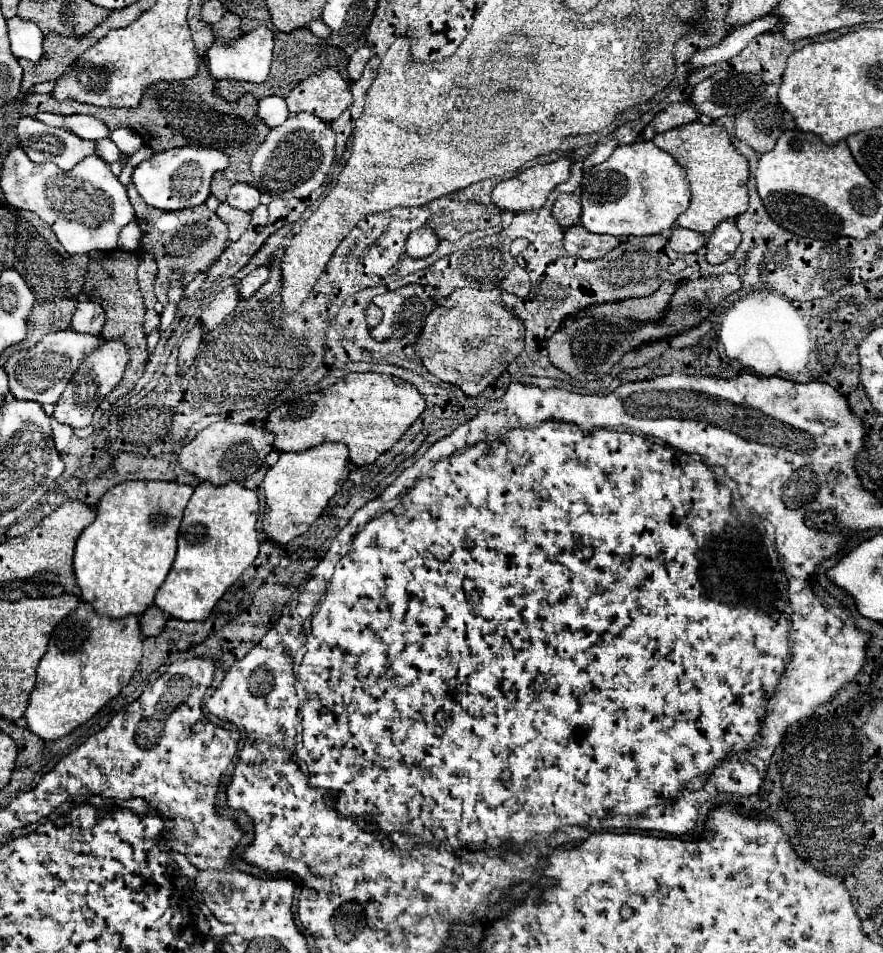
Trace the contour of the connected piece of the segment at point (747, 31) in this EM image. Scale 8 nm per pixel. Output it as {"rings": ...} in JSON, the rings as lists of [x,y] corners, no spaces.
{"rings":[[[769,16],[759,18],[751,24],[743,24],[739,28],[731,28],[719,44],[695,52],[689,60],[689,68],[697,70],[697,68],[703,68],[709,64],[729,62],[733,56],[737,56],[747,46],[747,42],[751,42],[755,36],[769,32],[769,30],[775,30],[775,18],[769,18]]]}

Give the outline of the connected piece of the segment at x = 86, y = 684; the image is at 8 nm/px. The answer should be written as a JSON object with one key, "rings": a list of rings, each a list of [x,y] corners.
{"rings":[[[81,602],[73,614],[69,614],[55,626],[49,640],[49,648],[39,660],[37,682],[29,696],[29,706],[25,710],[27,730],[43,740],[59,740],[67,736],[71,730],[75,730],[79,724],[87,722],[129,684],[141,660],[141,646],[143,644],[141,644],[139,618],[127,616],[127,618],[111,620],[105,616],[97,616],[89,604]]]}

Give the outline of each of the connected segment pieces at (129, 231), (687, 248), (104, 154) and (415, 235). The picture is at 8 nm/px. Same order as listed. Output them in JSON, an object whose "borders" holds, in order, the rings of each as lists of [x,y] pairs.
{"borders":[[[[133,220],[131,224],[127,224],[121,234],[119,234],[119,248],[133,252],[139,250],[139,242],[141,242],[141,230],[139,230],[139,222]]],[[[673,226],[671,236],[669,236],[669,244],[679,254],[699,252],[705,246],[705,234],[695,232],[695,230],[687,230],[687,228]]],[[[103,138],[103,140],[97,142],[97,154],[99,154],[105,162],[109,162],[109,164],[123,158],[121,150],[119,150],[119,148],[115,146],[115,142],[111,142],[109,138]]],[[[421,228],[421,230],[415,230],[409,234],[405,248],[407,248],[407,254],[411,258],[425,258],[425,256],[435,252],[437,244],[439,244],[437,236],[431,230]]]]}

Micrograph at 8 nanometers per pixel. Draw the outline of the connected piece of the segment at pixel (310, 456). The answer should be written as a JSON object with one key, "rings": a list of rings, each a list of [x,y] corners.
{"rings":[[[325,442],[305,452],[283,452],[277,464],[267,470],[263,480],[265,488],[263,532],[267,534],[267,538],[283,546],[293,538],[305,534],[309,526],[321,516],[327,502],[347,480],[349,476],[347,464],[349,464],[347,446],[339,442]]]}

